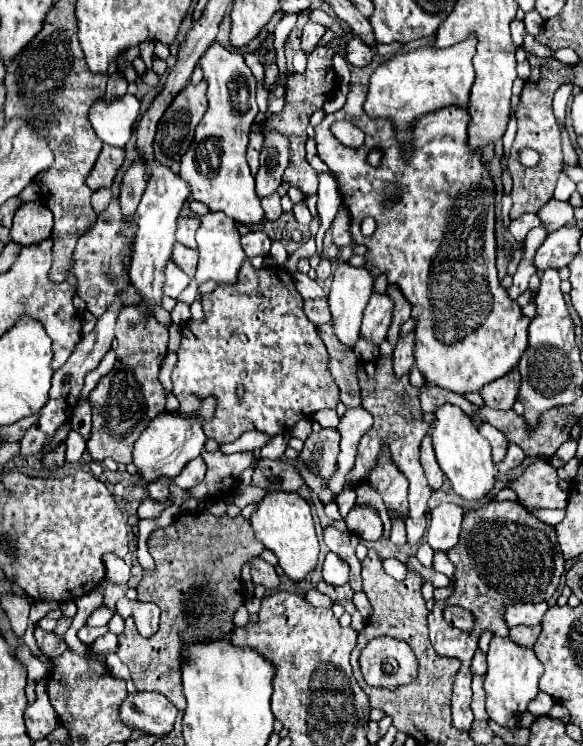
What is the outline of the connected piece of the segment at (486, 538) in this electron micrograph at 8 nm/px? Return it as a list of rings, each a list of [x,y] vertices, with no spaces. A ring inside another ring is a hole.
[[[491,502],[485,508],[467,510],[463,514],[461,536],[455,548],[447,550],[447,558],[455,564],[455,582],[451,584],[453,594],[435,604],[435,610],[429,614],[429,638],[437,654],[455,656],[461,660],[459,674],[453,682],[453,726],[459,730],[469,730],[473,724],[471,712],[471,658],[477,650],[479,636],[485,630],[491,630],[495,636],[509,636],[505,624],[505,608],[515,602],[543,602],[553,596],[563,574],[565,558],[557,544],[555,528],[537,520],[517,502]],[[445,606],[463,606],[469,608],[475,616],[473,634],[459,632],[461,640],[453,648],[453,628],[443,620]]]

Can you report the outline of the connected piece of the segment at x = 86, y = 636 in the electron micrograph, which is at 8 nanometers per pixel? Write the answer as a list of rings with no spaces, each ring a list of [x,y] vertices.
[[[83,626],[79,632],[77,632],[77,636],[79,636],[79,640],[81,642],[85,642],[85,644],[93,644],[99,636],[103,636],[107,632],[107,628],[91,628],[91,626]]]

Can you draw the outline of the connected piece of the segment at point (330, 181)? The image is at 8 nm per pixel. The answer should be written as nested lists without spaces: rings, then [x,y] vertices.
[[[319,172],[319,190],[317,190],[317,210],[321,218],[321,228],[315,236],[317,252],[323,251],[323,239],[325,232],[329,230],[339,206],[341,206],[341,196],[337,190],[337,180],[329,172]]]

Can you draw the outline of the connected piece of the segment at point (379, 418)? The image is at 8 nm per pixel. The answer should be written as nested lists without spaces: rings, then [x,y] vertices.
[[[377,358],[371,362],[365,362],[361,366],[359,372],[359,386],[361,386],[361,400],[363,400],[363,408],[371,412],[371,416],[375,418],[373,428],[363,434],[359,446],[357,446],[357,460],[353,470],[347,474],[347,482],[343,488],[353,488],[355,482],[359,482],[363,476],[367,476],[373,466],[377,464],[377,458],[381,454],[381,448],[387,446],[393,464],[405,474],[405,478],[409,480],[409,520],[407,520],[407,540],[409,544],[419,544],[425,526],[427,526],[427,502],[431,496],[431,488],[427,484],[425,472],[421,468],[419,462],[419,444],[423,440],[423,436],[429,430],[429,424],[423,422],[423,414],[421,414],[421,406],[419,406],[419,390],[411,386],[409,378],[397,378],[393,372],[393,364],[391,358]]]

